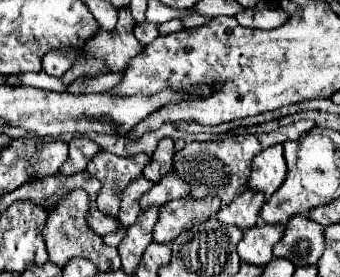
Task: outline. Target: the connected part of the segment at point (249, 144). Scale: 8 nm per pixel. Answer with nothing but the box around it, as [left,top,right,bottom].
[173,119,315,205]

